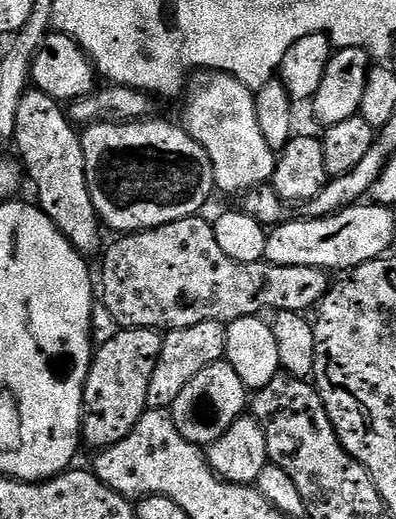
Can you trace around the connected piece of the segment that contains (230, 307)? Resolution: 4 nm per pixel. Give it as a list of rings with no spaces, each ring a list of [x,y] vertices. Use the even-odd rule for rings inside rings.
[[[198,215],[196,217],[188,217],[187,219],[179,219],[175,223],[167,223],[163,227],[159,227],[158,229],[144,229],[142,233],[131,233],[125,236],[122,236],[120,239],[117,239],[117,242],[114,243],[113,246],[110,247],[109,250],[106,248],[104,250],[105,253],[105,262],[101,265],[101,277],[99,273],[99,289],[101,289],[105,294],[100,294],[99,301],[105,304],[105,309],[109,312],[109,317],[111,320],[114,321],[114,326],[123,328],[123,329],[156,329],[158,331],[168,331],[171,329],[186,329],[187,327],[195,327],[195,323],[207,323],[208,321],[223,321],[223,322],[230,322],[234,321],[235,319],[243,319],[244,317],[256,317],[265,312],[266,309],[276,309],[278,313],[282,313],[283,311],[291,311],[292,313],[300,313],[304,314],[306,312],[305,309],[312,310],[314,307],[321,304],[321,300],[325,298],[326,293],[329,292],[329,286],[331,284],[331,277],[328,272],[324,269],[316,269],[315,267],[295,267],[294,265],[272,265],[270,261],[267,260],[260,260],[256,261],[255,263],[239,263],[235,259],[231,259],[231,255],[227,255],[223,250],[220,249],[219,243],[215,240],[215,231],[213,230],[212,224],[207,220],[204,221],[204,216]]]

